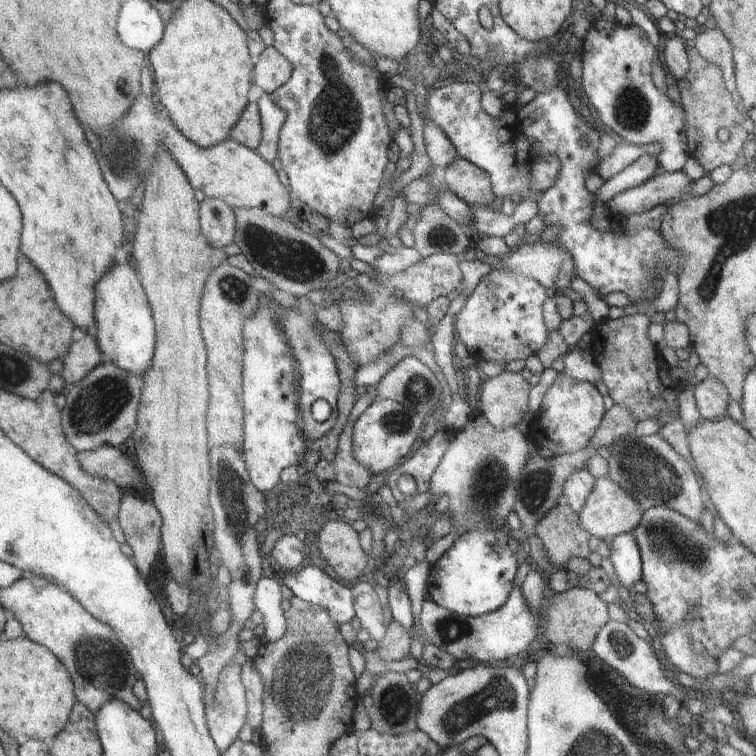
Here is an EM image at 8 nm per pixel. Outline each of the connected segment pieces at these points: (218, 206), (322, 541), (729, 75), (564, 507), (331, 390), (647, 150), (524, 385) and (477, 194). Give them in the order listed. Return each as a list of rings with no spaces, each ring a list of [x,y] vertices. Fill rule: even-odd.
[[[206,198],[201,206],[201,227],[206,228],[206,236],[224,249],[234,241],[235,216],[233,208],[223,200]]]
[[[345,519],[324,520],[319,529],[312,530],[321,556],[340,578],[354,580],[364,573],[368,556],[358,542],[358,533]]]
[[[717,28],[706,29],[704,32],[698,31],[694,42],[690,44],[690,48],[704,60],[720,68],[727,91],[740,107],[741,98],[734,82],[734,62],[732,62],[732,52],[730,52],[731,46],[724,34]]]
[[[562,501],[539,522],[537,536],[542,540],[549,562],[566,570],[570,558],[586,558],[595,552],[590,548],[590,532],[581,524],[580,514]]]
[[[306,296],[298,297],[300,312],[298,310],[285,309],[285,312],[279,317],[279,325],[285,330],[288,344],[293,350],[295,361],[299,366],[301,380],[301,417],[306,423],[306,436],[311,441],[320,439],[336,424],[338,418],[337,398],[340,394],[340,377],[335,363],[335,358],[330,354],[329,348],[323,341],[321,334],[317,330],[318,327],[324,327],[317,321],[312,311],[312,302]],[[318,398],[324,398],[331,406],[331,414],[324,422],[318,422],[314,417],[310,416],[310,408],[312,403]]]
[[[632,143],[617,144],[614,151],[599,162],[597,174],[605,182],[615,174],[622,172],[629,164],[632,164],[642,155],[654,155],[655,157],[661,151],[659,144],[633,145]]]
[[[502,371],[494,378],[483,378],[478,407],[494,428],[517,428],[527,414],[530,390],[528,381],[520,373]]]
[[[456,159],[440,175],[445,185],[470,206],[488,207],[494,200],[489,173],[466,159]]]

